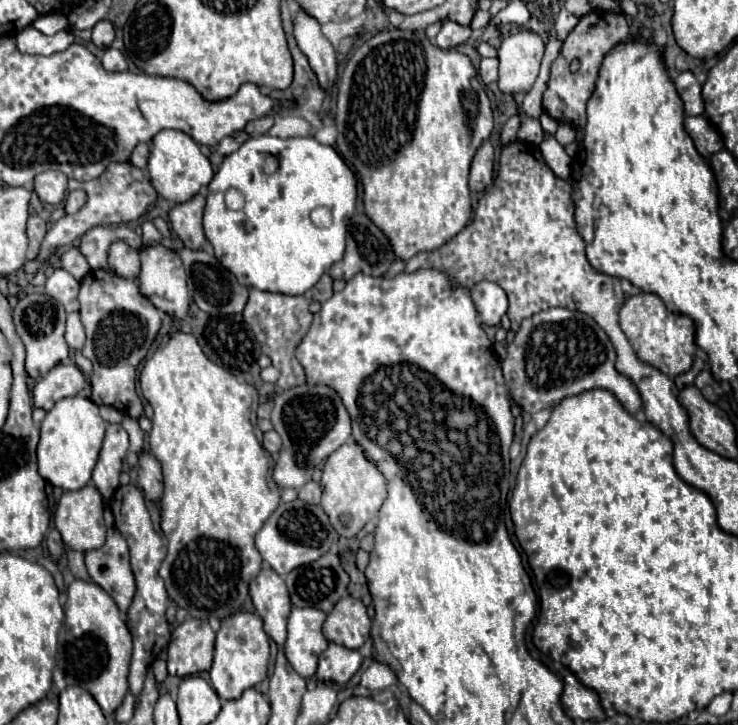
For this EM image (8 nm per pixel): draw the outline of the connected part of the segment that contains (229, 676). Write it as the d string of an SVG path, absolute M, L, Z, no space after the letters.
M237 612L221 622L221 630L215 640L215 658L209 670L211 684L219 698L235 700L247 688L253 688L267 676L269 664L269 638L263 630L263 620L251 612Z

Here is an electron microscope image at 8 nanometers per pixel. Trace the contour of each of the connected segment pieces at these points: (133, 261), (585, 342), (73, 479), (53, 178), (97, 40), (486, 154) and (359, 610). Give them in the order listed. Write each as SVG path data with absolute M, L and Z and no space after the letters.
M113 242L109 250L109 270L121 278L137 280L139 276L139 250L129 248L125 242Z
M549 308L521 322L511 350L507 344L507 358L501 362L501 368L507 388L511 386L513 402L529 414L541 408L549 410L563 398L593 388L609 390L627 412L635 414L643 406L641 396L633 382L615 370L615 360L617 356L609 336L591 316L567 308Z
M73 396L59 400L41 422L41 440L37 446L37 466L43 480L57 488L75 492L89 484L97 456L105 436L105 422L99 416L99 406L89 398Z
M57 170L41 172L35 176L35 194L41 198L41 202L47 204L59 204L67 190L67 176Z
M101 20L93 26L93 38L91 40L95 46L107 48L107 46L111 46L113 38L115 38L115 30L113 30L113 24L109 20Z
M485 140L471 162L471 174L469 174L469 190L471 192L483 192L493 184L493 146L489 140Z
M351 596L341 598L335 604L333 612L327 614L327 620L323 624L323 632L329 642L353 650L359 650L365 644L365 640L369 638L369 628L371 620L365 606L361 604L361 600L355 600Z

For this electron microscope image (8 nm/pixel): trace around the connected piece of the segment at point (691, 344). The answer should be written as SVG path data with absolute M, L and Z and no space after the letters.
M641 292L631 296L619 310L619 322L635 354L643 362L649 362L651 366L659 368L667 376L679 376L691 368L697 352L695 328L693 328L695 324L689 316L669 312L657 294Z

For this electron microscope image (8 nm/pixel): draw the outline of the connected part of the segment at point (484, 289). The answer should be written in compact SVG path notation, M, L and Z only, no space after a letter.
M479 282L471 288L471 296L481 322L487 326L499 326L501 316L507 312L507 296L503 288L493 282Z

